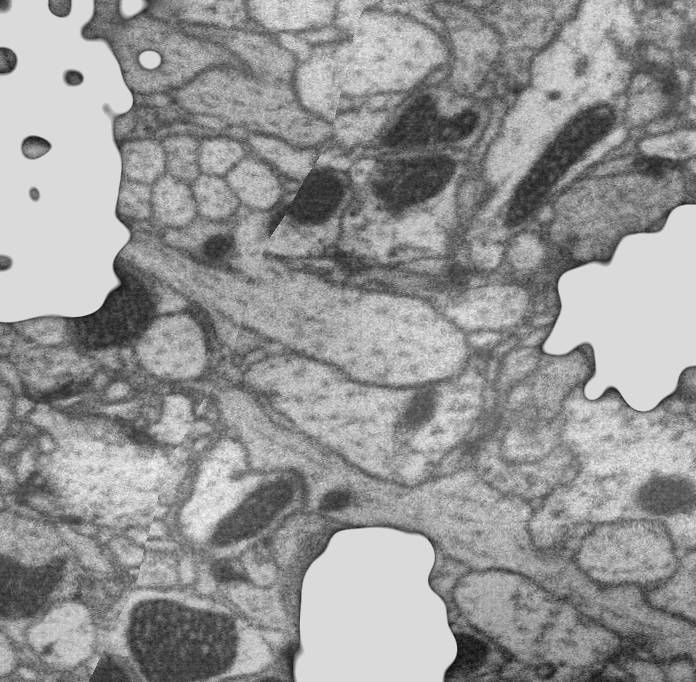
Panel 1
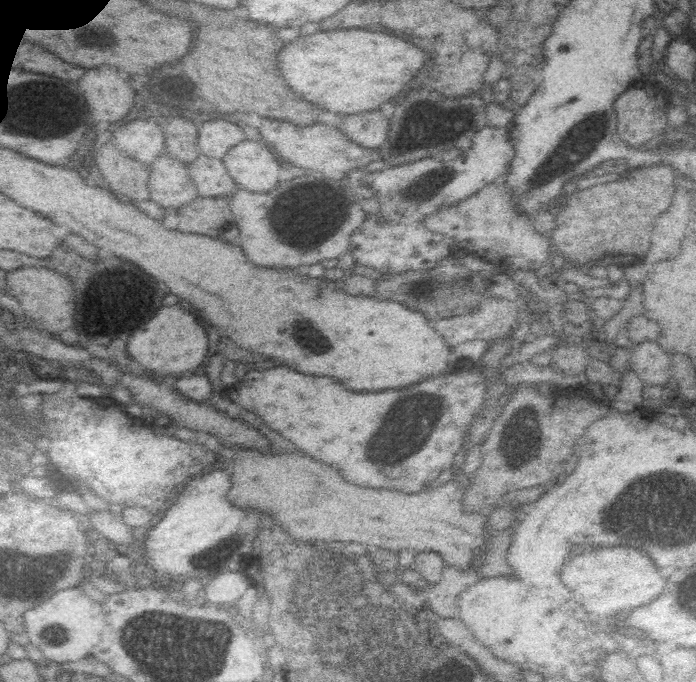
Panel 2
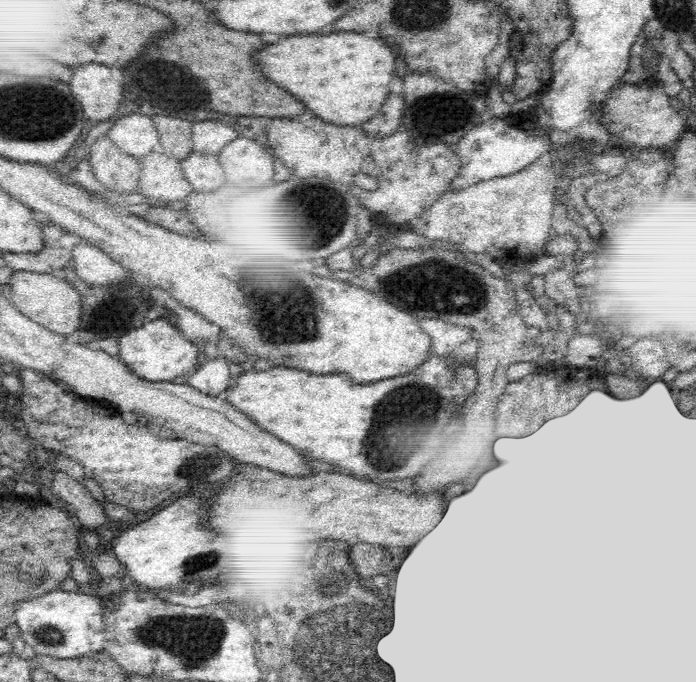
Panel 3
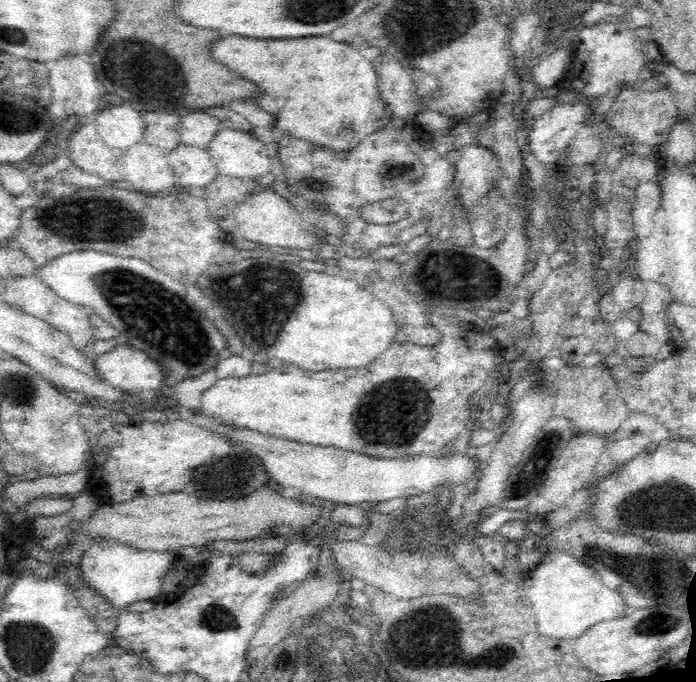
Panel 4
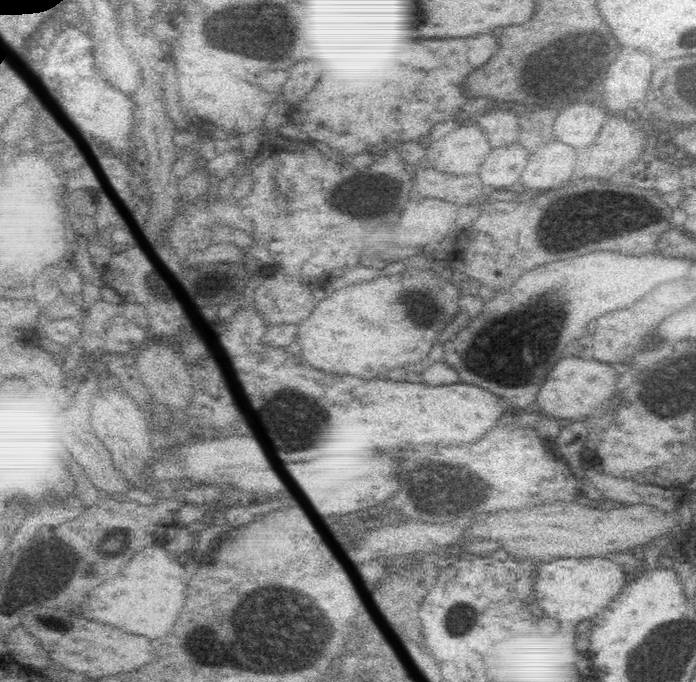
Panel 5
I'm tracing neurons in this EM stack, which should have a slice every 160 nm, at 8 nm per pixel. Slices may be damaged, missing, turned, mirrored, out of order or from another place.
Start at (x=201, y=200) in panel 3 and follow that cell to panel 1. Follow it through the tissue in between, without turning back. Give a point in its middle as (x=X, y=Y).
(x=211, y=241)

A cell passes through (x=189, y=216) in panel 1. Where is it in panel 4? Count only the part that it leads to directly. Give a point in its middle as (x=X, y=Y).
(x=146, y=167)

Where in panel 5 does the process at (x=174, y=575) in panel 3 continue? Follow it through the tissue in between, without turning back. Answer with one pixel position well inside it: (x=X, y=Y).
(x=572, y=591)

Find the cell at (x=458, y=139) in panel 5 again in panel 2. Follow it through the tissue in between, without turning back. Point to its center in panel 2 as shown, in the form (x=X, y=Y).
(x=254, y=167)

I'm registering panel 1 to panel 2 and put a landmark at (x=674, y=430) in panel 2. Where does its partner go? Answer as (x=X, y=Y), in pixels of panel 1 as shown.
(x=679, y=416)

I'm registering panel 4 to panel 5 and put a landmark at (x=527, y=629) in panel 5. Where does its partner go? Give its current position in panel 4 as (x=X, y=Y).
(x=154, y=619)

